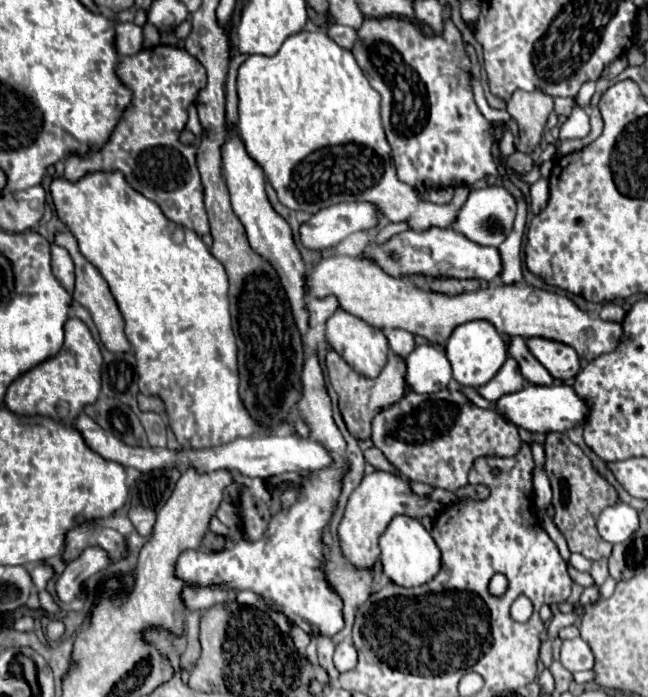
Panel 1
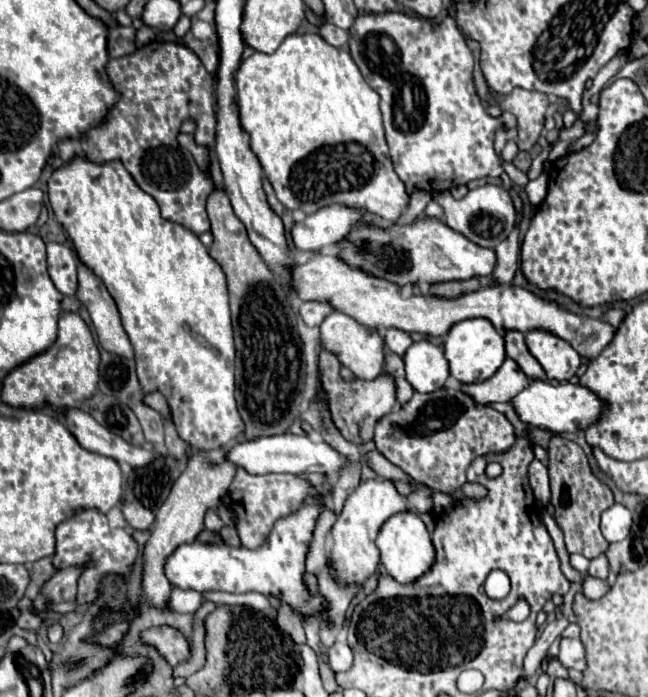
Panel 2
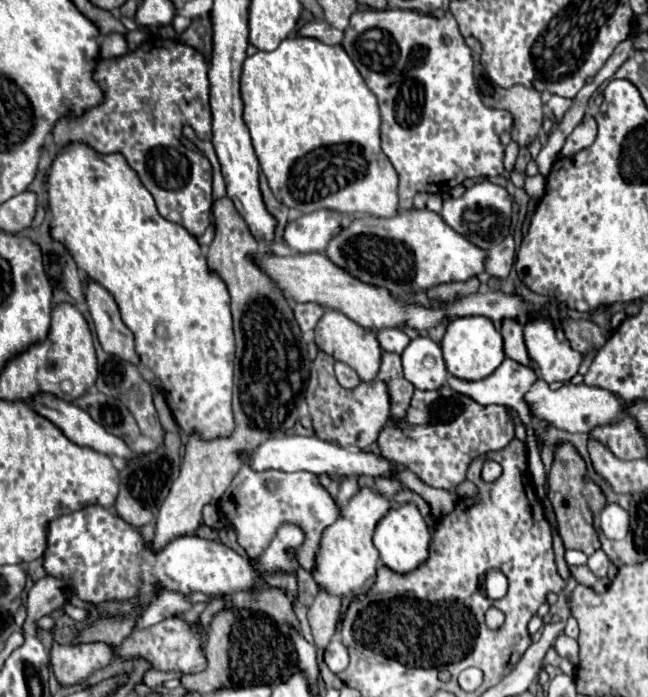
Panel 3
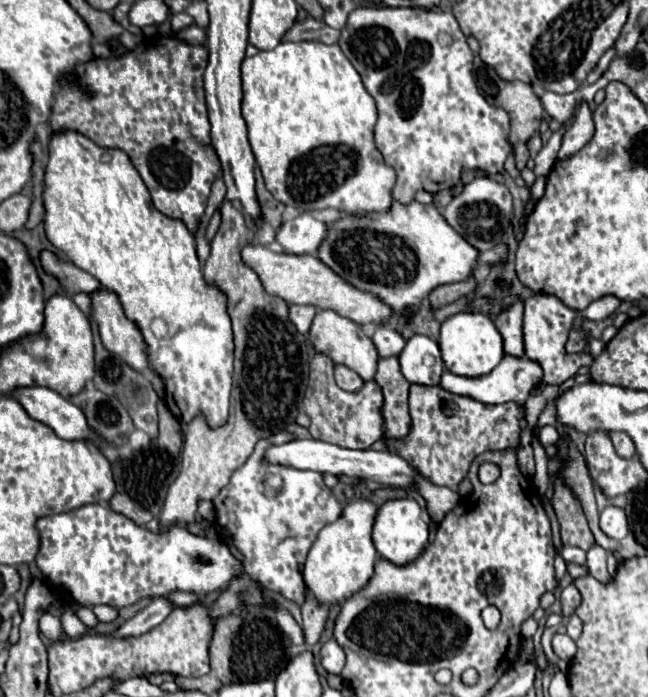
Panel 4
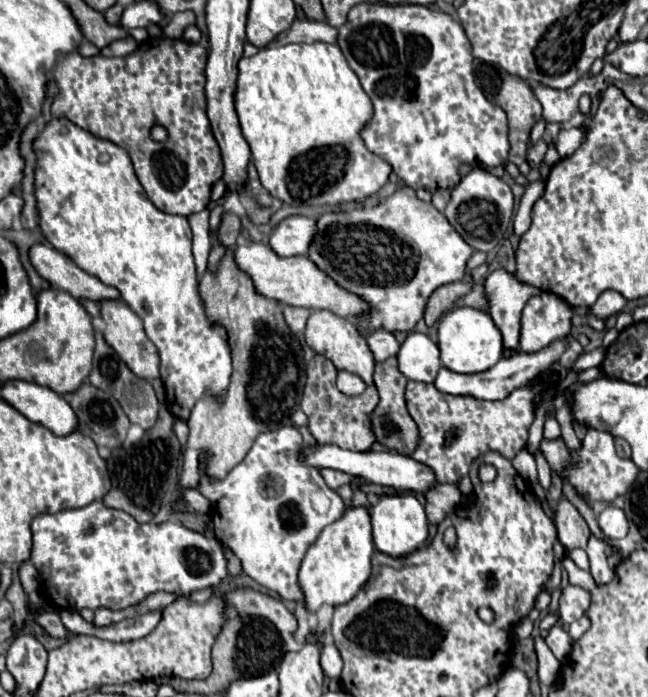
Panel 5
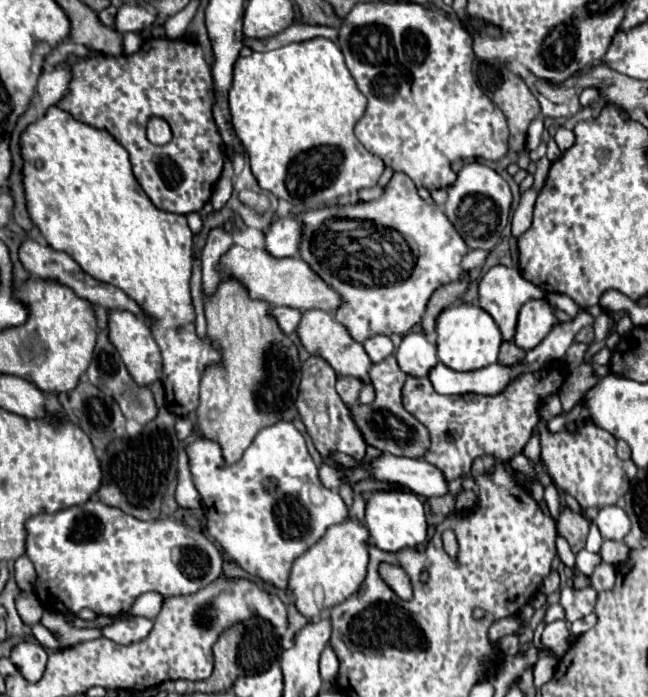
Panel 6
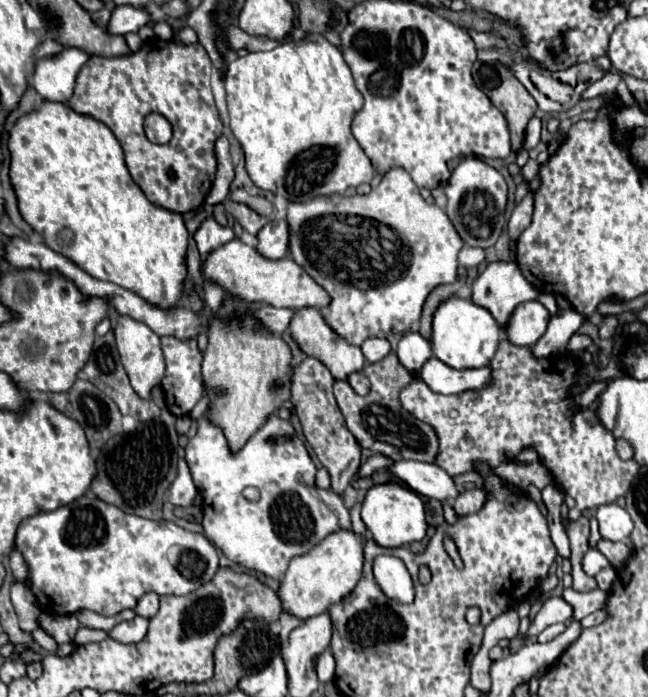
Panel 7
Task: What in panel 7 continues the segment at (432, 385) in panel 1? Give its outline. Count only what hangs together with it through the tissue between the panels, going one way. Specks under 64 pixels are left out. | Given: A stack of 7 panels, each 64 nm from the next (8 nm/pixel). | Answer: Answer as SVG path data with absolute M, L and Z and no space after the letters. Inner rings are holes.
M406 332L402 340L398 342L396 354L398 354L400 364L408 368L408 372L418 374L420 368L432 358L432 346L426 338L422 338L422 334Z

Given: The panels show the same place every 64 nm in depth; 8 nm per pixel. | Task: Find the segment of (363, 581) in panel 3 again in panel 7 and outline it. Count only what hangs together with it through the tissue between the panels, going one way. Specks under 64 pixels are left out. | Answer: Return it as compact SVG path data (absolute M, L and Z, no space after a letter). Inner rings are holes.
M340 530L328 534L320 544L316 544L316 548L290 560L288 572L280 582L278 590L282 608L302 620L326 612L330 604L340 602L344 596L348 596L348 592L352 592L352 588L356 588L356 580L360 580L362 566L364 538L360 534L356 534L354 530Z

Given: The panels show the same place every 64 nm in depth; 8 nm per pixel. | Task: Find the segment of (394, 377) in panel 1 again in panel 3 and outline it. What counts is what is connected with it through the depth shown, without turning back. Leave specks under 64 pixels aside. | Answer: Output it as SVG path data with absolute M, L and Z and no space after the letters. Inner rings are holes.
M318 352L312 364L312 380L306 398L316 436L328 442L338 442L340 446L358 446L358 448L370 446L372 442L376 442L378 432L390 418L388 384L376 378L370 382L362 382L352 390L342 388L334 376L334 358L328 356L326 352Z

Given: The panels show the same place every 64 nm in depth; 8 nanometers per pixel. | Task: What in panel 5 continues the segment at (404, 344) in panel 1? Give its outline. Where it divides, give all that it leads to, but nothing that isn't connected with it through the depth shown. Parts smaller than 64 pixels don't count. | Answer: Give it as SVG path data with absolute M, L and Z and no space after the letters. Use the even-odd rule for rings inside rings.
M380 328L368 336L368 346L378 362L382 362L390 356L396 356L400 350L400 342L396 340L396 336L384 328Z

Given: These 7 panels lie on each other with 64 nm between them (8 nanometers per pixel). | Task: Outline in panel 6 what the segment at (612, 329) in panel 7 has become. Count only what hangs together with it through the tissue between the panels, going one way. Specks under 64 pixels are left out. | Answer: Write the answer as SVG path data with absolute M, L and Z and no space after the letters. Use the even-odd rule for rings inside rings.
M602 313L595 317L595 322L593 324L595 340L599 342L606 339L610 334L613 325L613 318L608 313Z

